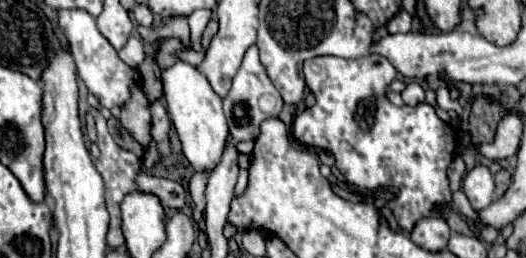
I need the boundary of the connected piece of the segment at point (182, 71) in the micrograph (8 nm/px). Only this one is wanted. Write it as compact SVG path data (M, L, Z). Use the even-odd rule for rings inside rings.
M176 62L174 66L166 68L162 72L162 82L164 82L164 96L168 102L168 114L180 136L184 156L188 158L188 162L196 172L210 174L220 162L228 138L228 124L222 112L222 98L212 90L206 76L202 76L188 62Z

